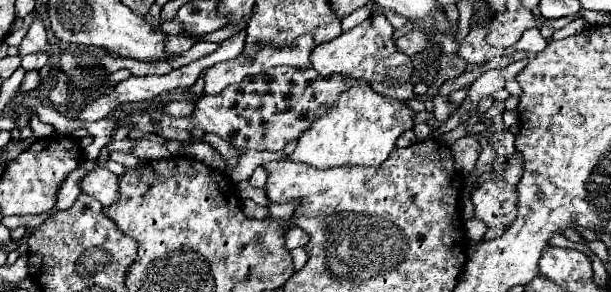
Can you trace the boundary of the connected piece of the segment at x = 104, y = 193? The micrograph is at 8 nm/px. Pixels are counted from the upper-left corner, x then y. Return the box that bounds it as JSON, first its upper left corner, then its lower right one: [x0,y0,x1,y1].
[78,165,118,205]

